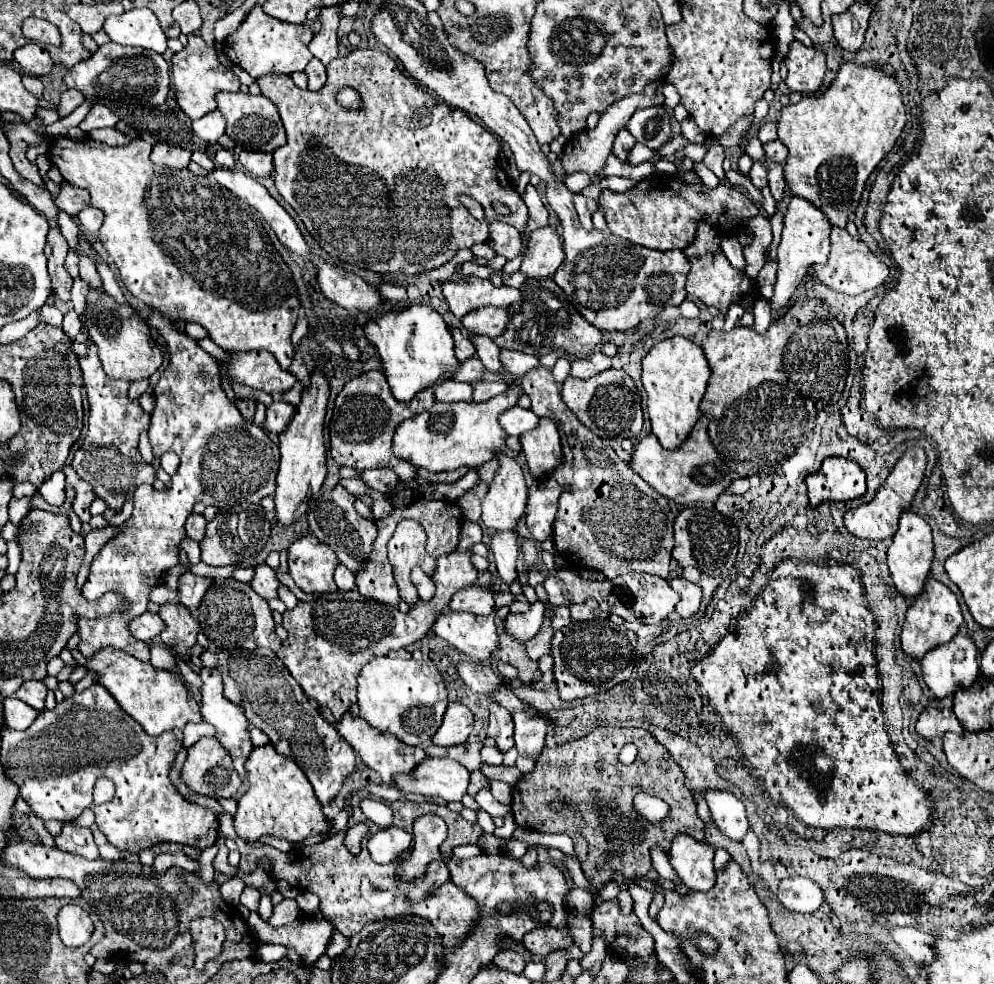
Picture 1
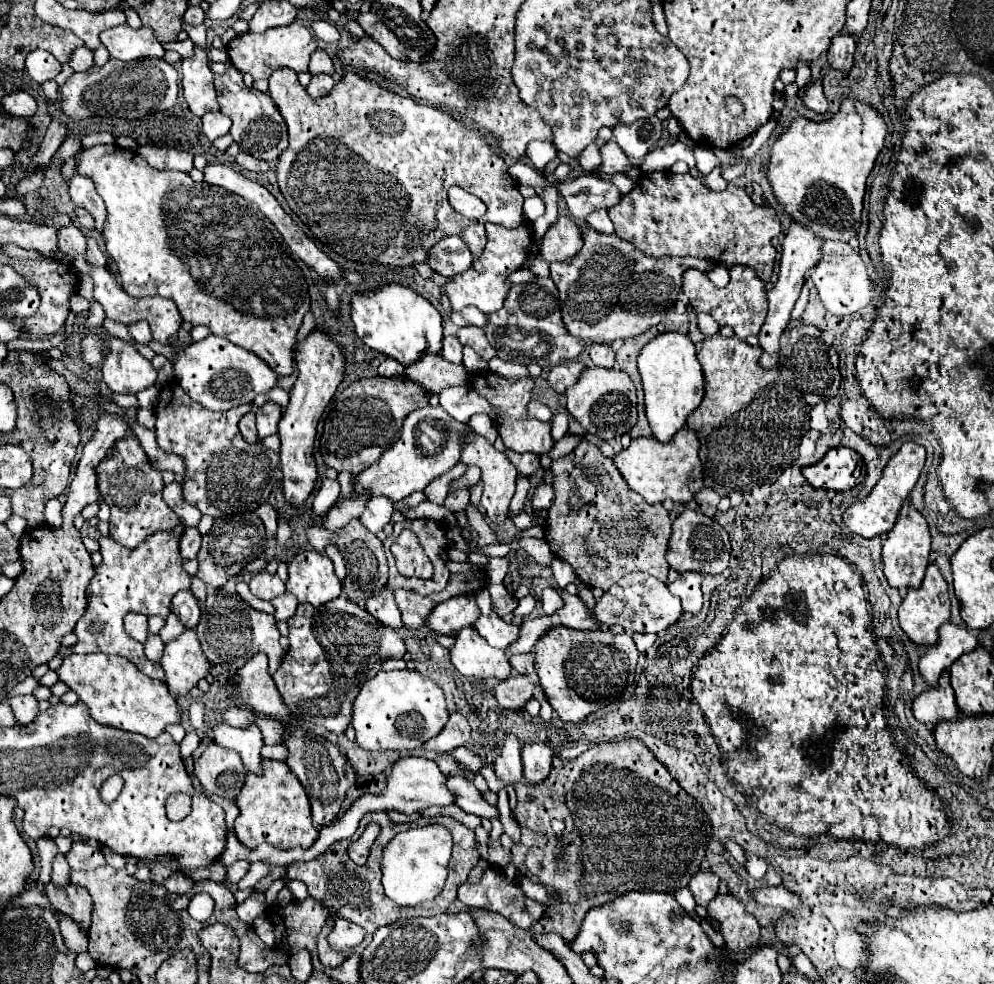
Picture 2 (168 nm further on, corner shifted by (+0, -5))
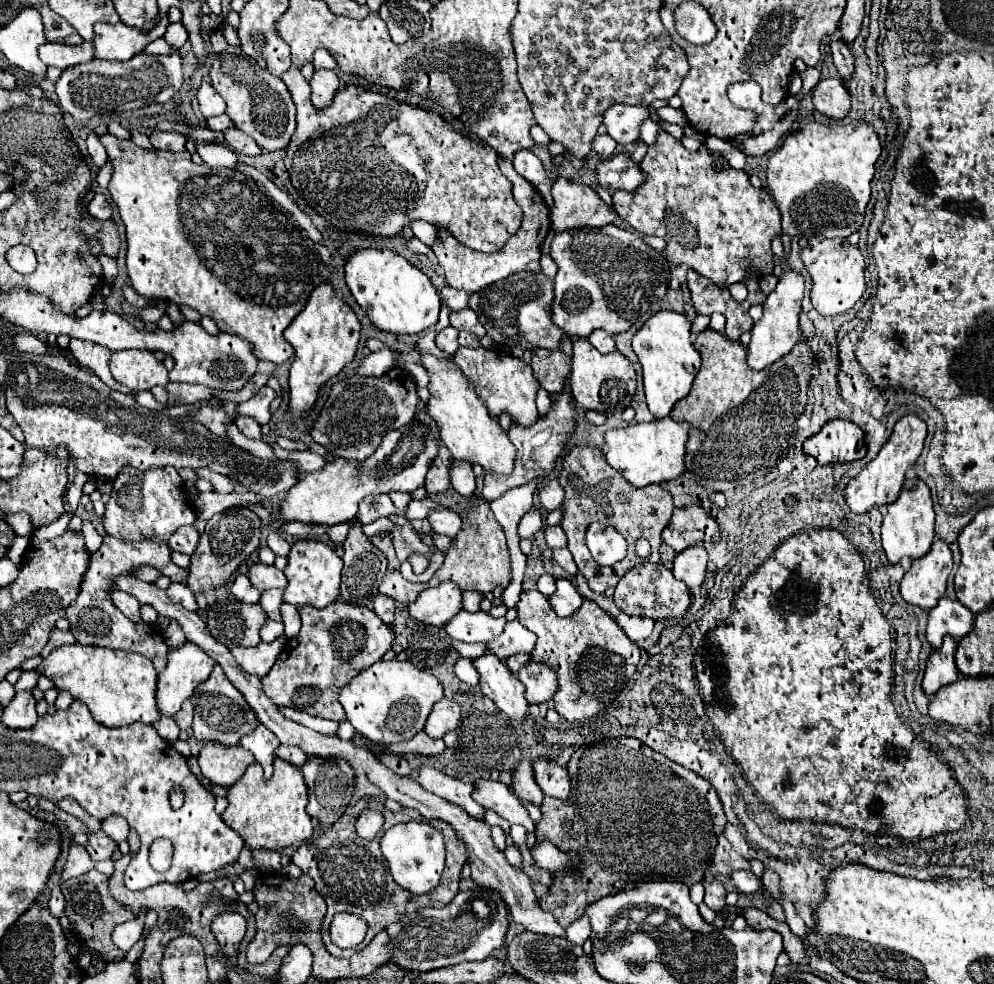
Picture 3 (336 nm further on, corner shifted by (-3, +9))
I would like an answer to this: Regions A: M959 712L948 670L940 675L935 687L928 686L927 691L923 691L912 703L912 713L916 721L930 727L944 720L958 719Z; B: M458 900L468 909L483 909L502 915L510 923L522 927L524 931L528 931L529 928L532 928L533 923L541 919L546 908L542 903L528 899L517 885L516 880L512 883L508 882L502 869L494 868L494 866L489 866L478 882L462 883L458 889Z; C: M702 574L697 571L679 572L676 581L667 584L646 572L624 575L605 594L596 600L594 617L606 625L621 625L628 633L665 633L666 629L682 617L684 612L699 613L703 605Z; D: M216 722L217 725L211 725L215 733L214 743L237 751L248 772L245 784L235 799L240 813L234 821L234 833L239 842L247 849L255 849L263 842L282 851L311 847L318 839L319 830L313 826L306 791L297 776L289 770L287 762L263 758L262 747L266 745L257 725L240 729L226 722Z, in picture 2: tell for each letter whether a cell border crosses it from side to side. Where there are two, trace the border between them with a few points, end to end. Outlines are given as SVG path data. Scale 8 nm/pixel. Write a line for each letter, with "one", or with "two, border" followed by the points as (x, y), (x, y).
A: one
B: one
C: two, border (668, 584), (668, 590), (681, 602), (681, 608), (684, 611)
D: two, border (264, 759), (261, 762), (261, 773), (248, 772)

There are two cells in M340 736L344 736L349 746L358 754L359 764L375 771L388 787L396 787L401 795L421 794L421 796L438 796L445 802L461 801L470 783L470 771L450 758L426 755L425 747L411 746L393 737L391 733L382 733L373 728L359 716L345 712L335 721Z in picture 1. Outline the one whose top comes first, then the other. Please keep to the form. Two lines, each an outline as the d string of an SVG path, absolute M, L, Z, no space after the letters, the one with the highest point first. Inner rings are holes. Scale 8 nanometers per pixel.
M345 712L341 718L335 721L340 736L344 736L349 746L358 754L359 764L366 765L371 772L375 771L382 778L382 782L388 787L394 787L392 778L396 774L412 773L420 762L426 758L426 749L421 746L411 746L401 742L399 738L393 737L391 733L382 733L373 728L359 716L351 716L351 712Z
M426 755L412 773L396 774L394 787L401 795L438 796L445 802L461 801L470 783L470 771L450 758Z

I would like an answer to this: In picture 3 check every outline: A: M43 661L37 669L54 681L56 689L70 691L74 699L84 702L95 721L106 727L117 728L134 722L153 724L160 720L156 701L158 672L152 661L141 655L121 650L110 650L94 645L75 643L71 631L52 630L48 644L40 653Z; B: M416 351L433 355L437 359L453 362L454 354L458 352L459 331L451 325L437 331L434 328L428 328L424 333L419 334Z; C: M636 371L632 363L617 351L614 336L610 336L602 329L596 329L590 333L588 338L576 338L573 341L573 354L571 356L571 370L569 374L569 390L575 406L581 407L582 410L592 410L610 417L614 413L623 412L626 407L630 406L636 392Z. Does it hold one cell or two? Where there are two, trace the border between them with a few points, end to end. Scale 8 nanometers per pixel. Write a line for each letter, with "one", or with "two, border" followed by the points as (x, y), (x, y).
A: two, border (74, 643), (64, 643), (54, 648), (44, 658)
B: two, border (437, 333), (434, 337), (434, 342), (453, 356)
C: two, border (588, 338), (587, 340), (602, 353), (616, 351)

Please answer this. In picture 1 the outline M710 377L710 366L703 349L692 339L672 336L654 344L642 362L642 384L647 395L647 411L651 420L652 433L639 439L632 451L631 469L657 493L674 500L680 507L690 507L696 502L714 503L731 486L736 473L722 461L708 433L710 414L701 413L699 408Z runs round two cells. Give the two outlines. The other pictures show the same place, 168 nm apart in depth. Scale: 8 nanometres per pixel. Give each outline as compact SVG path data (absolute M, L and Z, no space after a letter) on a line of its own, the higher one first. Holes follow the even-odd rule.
M672 336L654 344L642 362L642 384L647 395L647 411L652 433L666 450L677 450L701 418L699 408L710 377L703 349L692 339Z
M702 413L689 437L677 450L666 450L653 433L639 439L632 451L631 469L657 493L674 500L680 507L690 507L696 502L714 503L731 486L736 473L722 461L708 433L710 414Z

